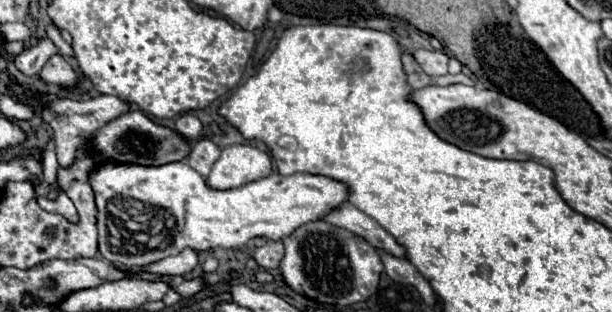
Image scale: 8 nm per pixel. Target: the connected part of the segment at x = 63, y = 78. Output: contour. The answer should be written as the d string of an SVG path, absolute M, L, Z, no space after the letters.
M55 54L47 60L47 64L43 66L43 70L39 72L39 76L45 80L45 82L51 82L51 84L57 84L57 86L75 86L77 84L77 74L75 70L65 62L65 58L61 54Z

